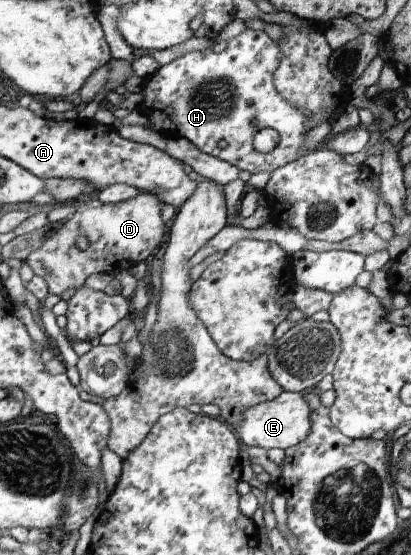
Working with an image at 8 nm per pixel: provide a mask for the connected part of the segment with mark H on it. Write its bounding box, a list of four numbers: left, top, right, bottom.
[138,29,306,175]

